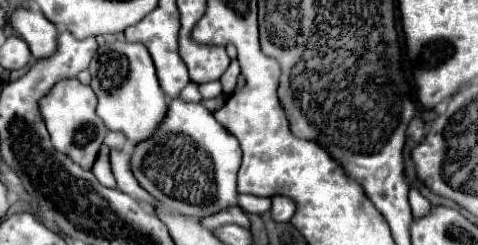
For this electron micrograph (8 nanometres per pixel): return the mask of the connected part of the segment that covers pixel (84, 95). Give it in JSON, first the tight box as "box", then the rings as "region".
{"box":[41,78,107,170],"region":[[[69,78],[65,82],[59,82],[53,86],[53,90],[41,100],[41,116],[45,118],[47,132],[51,136],[51,142],[57,150],[67,154],[75,164],[89,170],[97,158],[97,152],[103,144],[103,138],[107,134],[105,124],[95,114],[97,98],[91,90],[91,86],[81,84],[77,78]]]}

